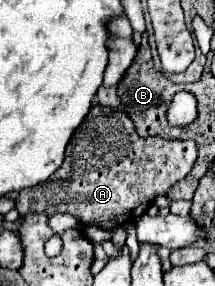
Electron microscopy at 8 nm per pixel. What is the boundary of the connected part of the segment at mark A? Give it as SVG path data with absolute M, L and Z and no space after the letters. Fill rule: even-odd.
M92 105L86 119L74 131L62 167L50 175L48 181L20 191L16 209L26 213L70 213L84 225L96 225L112 231L116 225L138 219L154 203L158 195L184 179L194 161L198 149L194 141L164 141L160 137L142 139L128 115L118 109Z

